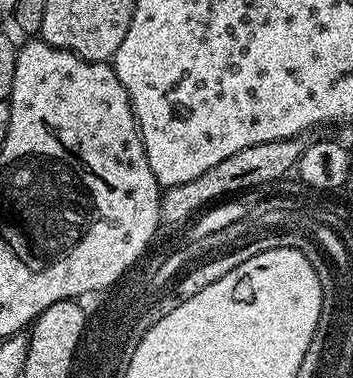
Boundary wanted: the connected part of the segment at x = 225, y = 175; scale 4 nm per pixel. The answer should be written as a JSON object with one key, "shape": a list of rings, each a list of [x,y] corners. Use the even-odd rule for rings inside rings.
{"shape":[[[303,138],[278,140],[277,142],[261,142],[257,146],[245,146],[245,150],[237,150],[237,154],[217,162],[201,178],[193,178],[181,186],[166,189],[159,198],[159,215],[164,221],[179,224],[190,221],[194,212],[199,212],[210,200],[219,200],[222,196],[231,196],[234,192],[247,192],[250,188],[263,188],[266,184],[275,184],[282,176],[292,175],[298,165],[301,154],[309,147]]]}

